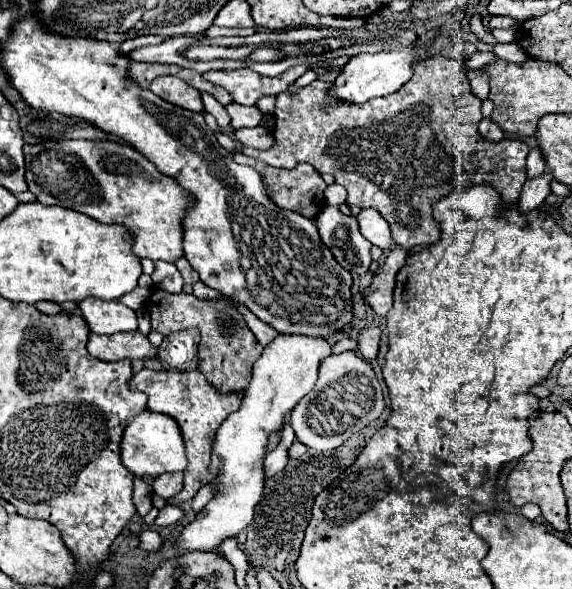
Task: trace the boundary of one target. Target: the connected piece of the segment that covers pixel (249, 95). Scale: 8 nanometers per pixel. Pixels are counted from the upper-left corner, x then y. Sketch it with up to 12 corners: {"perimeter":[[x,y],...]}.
{"perimeter":[[295,65],[279,77],[251,69],[209,71],[203,79],[229,91],[235,103],[257,105],[283,93],[309,67]]}

